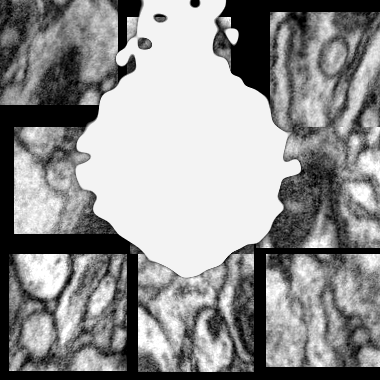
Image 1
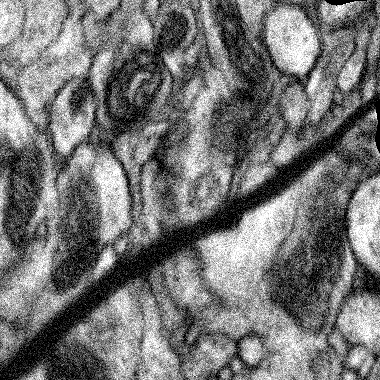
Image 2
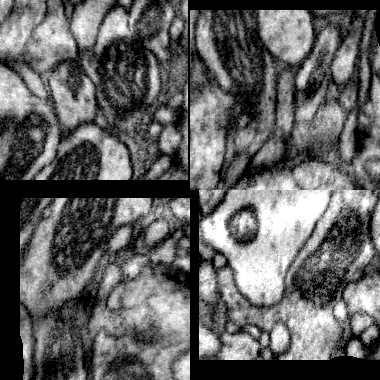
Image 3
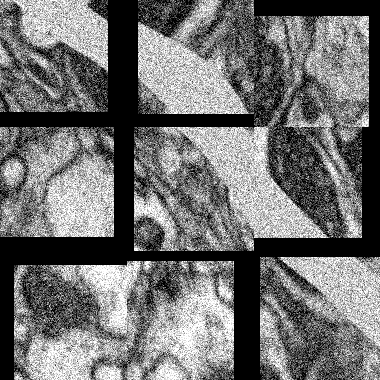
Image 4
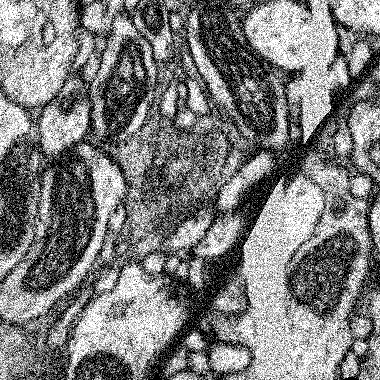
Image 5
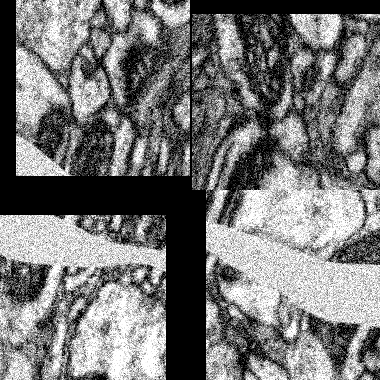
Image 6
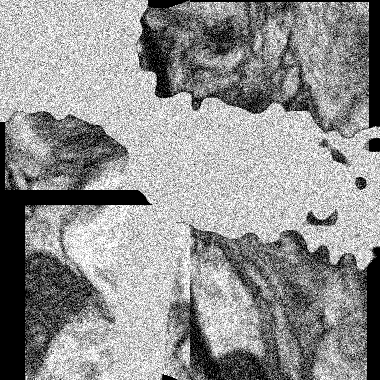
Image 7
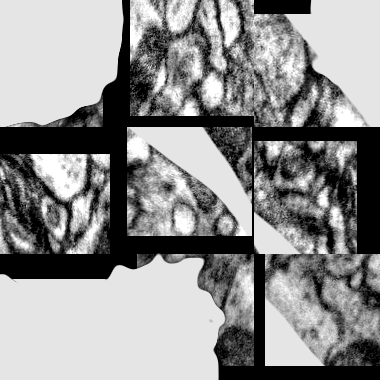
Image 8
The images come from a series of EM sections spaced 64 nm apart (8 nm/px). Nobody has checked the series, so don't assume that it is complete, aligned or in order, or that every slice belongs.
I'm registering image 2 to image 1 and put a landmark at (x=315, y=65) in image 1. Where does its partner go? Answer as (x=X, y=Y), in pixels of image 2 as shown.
(x=186, y=203)

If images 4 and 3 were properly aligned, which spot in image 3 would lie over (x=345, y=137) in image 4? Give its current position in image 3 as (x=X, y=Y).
(x=37, y=134)

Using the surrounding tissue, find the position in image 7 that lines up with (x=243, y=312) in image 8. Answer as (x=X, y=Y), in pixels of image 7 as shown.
(x=233, y=335)

